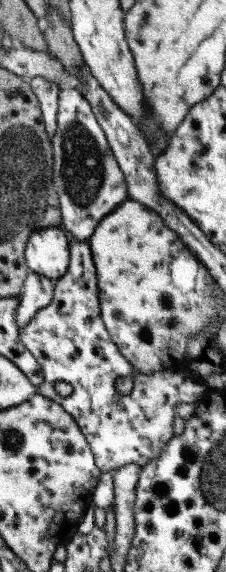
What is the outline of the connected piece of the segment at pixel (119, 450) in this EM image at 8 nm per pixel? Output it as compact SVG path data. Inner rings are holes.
M69 240L68 267L62 277L53 282L53 297L46 307L36 311L32 319L24 327L18 328L18 335L24 348L28 350L42 373L42 382L37 386L37 394L58 403L67 411L80 434L84 436L96 467L102 472L112 473L126 463L134 463L144 467L150 459L156 459L166 443L174 437L172 421L174 421L174 407L178 403L197 403L201 398L201 386L192 379L184 378L181 370L156 370L150 374L136 372L132 364L120 354L116 344L110 339L100 317L97 279L87 241ZM116 377L130 377L132 390L128 395L116 392L114 381ZM67 384L71 393L61 396L57 394L56 385Z

